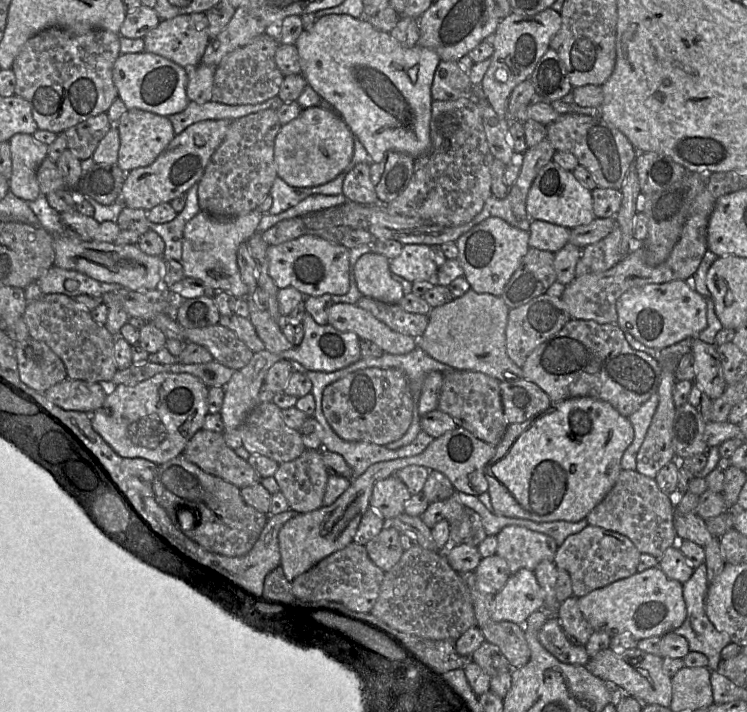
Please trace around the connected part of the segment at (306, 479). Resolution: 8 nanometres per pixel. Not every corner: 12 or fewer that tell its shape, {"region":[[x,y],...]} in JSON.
{"region":[[306,449],[273,476],[290,510],[323,507],[329,473]]}

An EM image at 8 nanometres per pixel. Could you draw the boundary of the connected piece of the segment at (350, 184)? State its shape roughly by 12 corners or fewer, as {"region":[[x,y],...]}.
{"region":[[368,163],[347,173],[342,191],[349,201],[380,202]]}

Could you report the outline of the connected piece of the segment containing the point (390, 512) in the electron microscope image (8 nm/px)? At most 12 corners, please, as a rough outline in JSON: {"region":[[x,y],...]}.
{"region":[[391,475],[375,483],[370,507],[385,521],[404,513],[411,496]]}

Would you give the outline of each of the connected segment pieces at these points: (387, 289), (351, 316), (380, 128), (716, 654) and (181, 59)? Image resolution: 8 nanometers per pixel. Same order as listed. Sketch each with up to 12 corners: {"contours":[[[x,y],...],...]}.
{"contours":[[[378,252],[355,263],[363,296],[398,304],[404,292]],[[334,303],[328,324],[404,355],[418,339],[390,329],[356,304]],[[329,14],[301,75],[372,162],[431,146],[441,61]],[[707,567],[683,583],[684,623],[673,632],[715,671],[731,641],[705,611]],[[204,12],[161,20],[145,51],[187,70],[210,41]]]}

